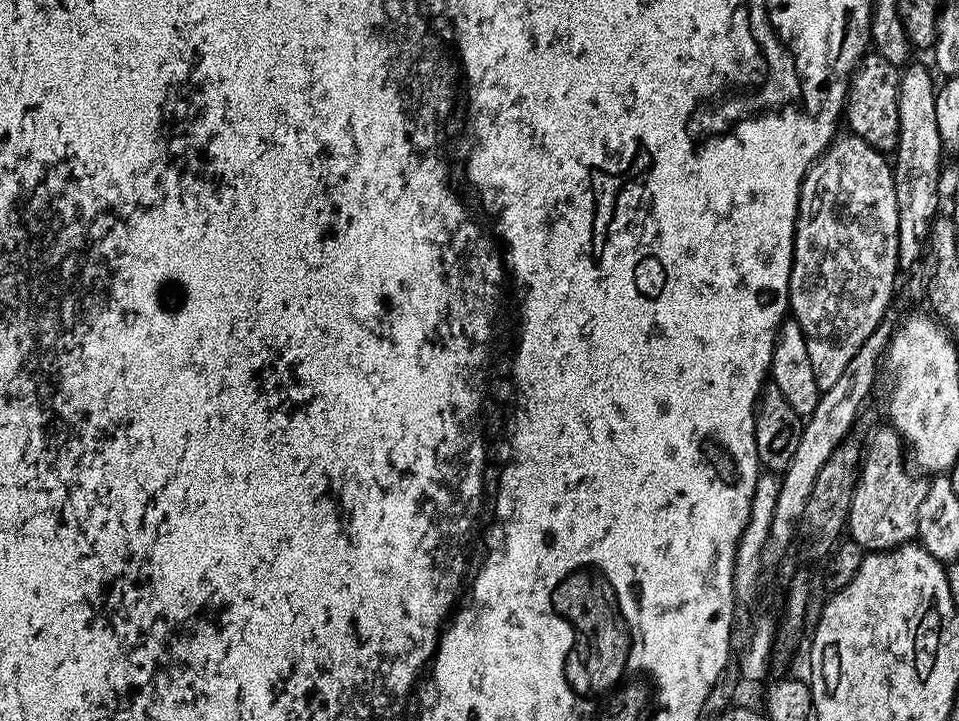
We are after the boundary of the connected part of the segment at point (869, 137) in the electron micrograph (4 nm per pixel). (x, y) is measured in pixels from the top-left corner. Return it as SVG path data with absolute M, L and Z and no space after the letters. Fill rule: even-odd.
M865 54L848 77L848 99L844 102L843 119L847 131L853 136L870 142L874 150L885 154L895 153L900 143L900 123L898 122L898 94L900 93L901 69L896 68L886 58L875 54Z

